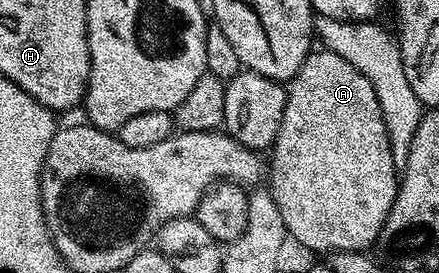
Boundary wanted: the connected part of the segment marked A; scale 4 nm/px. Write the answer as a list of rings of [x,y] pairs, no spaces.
[[[319,48],[307,55],[305,64],[296,72],[295,77],[290,79],[286,87],[287,99],[285,100],[285,116],[281,120],[281,128],[275,137],[275,145],[269,154],[269,189],[276,201],[278,211],[284,221],[288,235],[295,238],[301,244],[314,252],[327,250],[334,252],[337,250],[362,250],[366,251],[367,246],[375,246],[379,241],[379,233],[383,231],[385,220],[389,216],[389,208],[393,208],[393,200],[399,191],[400,175],[393,164],[393,152],[389,144],[389,136],[385,132],[385,120],[381,112],[381,104],[377,104],[377,95],[373,92],[373,84],[353,68],[353,64],[341,60],[333,52]]]

